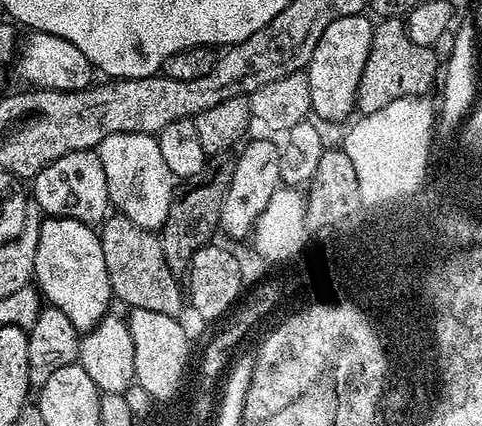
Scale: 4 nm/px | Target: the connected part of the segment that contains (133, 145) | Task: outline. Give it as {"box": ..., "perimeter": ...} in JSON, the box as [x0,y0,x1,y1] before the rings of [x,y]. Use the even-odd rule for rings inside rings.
{"box":[98,131,178,232],"perimeter":[[[133,131],[114,133],[100,142],[98,154],[102,169],[106,169],[104,180],[108,186],[111,206],[119,214],[134,221],[134,225],[138,225],[141,231],[159,232],[170,212],[178,183],[162,157],[158,139]]]}

